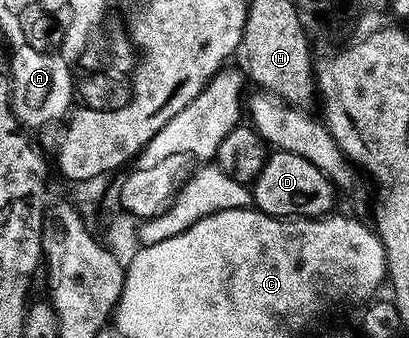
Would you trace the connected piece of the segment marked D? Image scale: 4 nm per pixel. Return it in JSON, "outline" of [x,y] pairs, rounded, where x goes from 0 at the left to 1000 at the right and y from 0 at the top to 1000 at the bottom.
{"outline":[[[670,444],[655,462],[633,512],[633,524],[614,544],[619,568],[616,609],[645,636],[672,636],[680,642],[792,642],[817,621],[814,574],[819,556],[804,521],[795,518],[751,464],[731,464],[721,453]]]}

